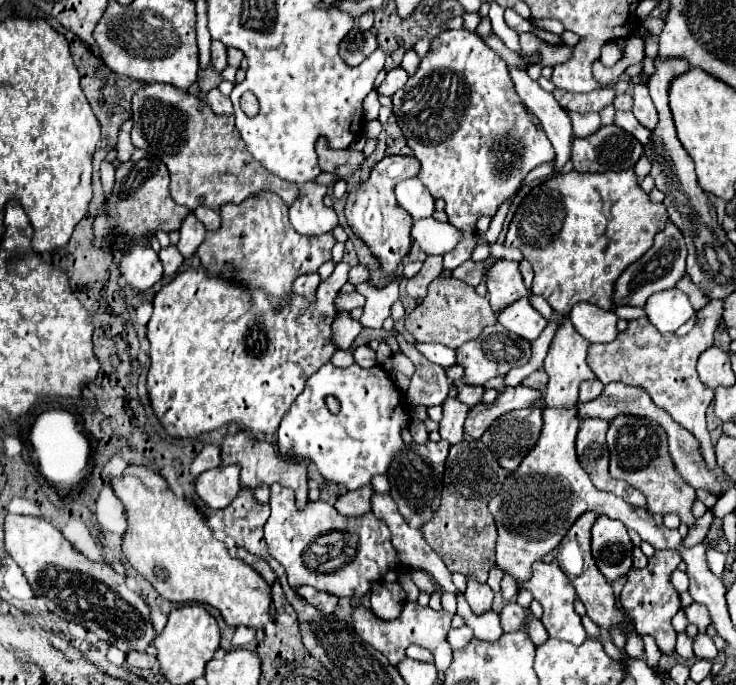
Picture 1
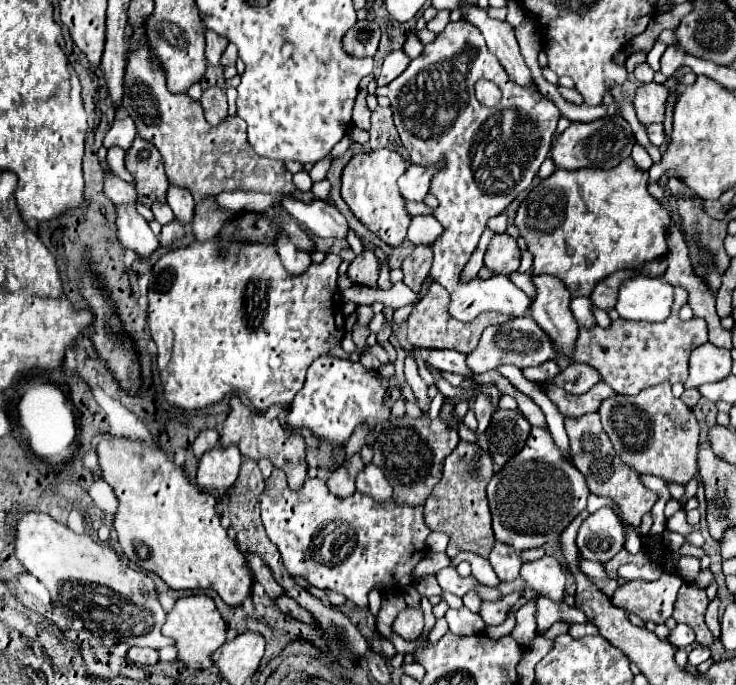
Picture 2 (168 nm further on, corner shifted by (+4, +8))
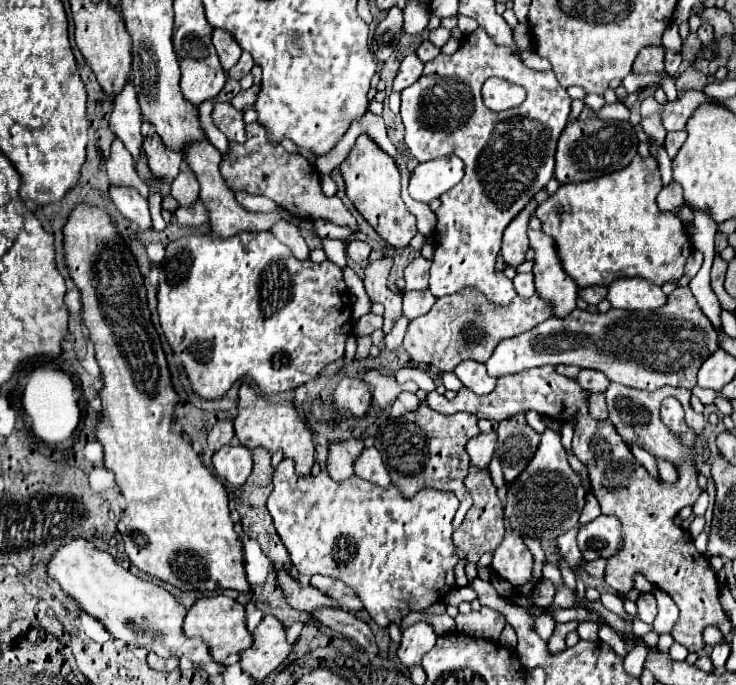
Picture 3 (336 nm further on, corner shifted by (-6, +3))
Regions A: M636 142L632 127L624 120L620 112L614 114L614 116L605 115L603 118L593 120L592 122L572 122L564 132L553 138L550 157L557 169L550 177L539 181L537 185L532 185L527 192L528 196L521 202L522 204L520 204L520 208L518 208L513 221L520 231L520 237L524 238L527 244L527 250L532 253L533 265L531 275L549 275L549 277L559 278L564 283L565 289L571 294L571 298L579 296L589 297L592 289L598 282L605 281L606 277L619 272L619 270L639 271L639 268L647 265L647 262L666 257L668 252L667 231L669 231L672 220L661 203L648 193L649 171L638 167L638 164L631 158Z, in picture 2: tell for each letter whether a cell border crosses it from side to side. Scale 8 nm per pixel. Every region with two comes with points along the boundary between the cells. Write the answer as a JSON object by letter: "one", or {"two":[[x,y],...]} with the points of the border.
{"A":{"two":[[630,157],[625,157],[610,168],[582,167],[570,170],[562,167],[557,168]]}}

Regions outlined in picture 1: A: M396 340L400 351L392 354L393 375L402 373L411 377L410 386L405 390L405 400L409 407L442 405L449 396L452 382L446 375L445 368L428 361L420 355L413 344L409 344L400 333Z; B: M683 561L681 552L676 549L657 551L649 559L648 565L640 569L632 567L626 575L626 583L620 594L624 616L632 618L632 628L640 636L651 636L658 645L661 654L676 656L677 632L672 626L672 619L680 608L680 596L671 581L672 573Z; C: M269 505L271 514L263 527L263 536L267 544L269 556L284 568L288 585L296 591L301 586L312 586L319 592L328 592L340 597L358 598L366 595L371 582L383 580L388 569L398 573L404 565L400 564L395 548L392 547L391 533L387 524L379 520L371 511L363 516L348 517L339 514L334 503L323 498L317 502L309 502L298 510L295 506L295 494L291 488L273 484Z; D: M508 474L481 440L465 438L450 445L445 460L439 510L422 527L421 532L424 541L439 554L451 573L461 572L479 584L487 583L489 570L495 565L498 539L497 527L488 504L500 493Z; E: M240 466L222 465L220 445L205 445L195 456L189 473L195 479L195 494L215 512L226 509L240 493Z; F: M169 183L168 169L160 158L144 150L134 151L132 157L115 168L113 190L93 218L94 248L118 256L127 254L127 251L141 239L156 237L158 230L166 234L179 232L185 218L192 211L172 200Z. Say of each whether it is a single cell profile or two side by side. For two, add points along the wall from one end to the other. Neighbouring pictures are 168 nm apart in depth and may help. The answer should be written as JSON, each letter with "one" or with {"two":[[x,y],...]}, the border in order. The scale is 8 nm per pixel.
{"A":{"two":[[401,350],[414,366],[411,377]]},"B":"one","C":"one","D":"one","E":{"two":[[221,465],[206,469],[194,478]]},"F":"one"}

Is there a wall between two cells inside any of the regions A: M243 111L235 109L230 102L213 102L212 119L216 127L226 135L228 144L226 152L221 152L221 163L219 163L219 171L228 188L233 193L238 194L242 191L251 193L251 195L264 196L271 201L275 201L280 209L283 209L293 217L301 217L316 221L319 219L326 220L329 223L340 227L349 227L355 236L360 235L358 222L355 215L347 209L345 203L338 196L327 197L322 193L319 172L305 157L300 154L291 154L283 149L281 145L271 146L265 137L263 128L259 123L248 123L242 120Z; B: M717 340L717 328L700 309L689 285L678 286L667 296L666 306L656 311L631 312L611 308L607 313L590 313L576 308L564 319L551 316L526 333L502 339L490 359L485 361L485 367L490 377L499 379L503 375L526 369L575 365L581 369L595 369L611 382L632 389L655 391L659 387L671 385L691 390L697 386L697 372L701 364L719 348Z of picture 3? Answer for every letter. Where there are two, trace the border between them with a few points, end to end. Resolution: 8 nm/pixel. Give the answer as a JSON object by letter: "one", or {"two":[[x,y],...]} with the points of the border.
{"A":{"two":[[245,125],[244,140],[242,142],[228,140]]},"B":"one"}

